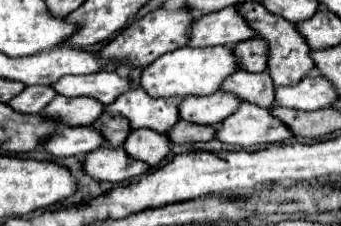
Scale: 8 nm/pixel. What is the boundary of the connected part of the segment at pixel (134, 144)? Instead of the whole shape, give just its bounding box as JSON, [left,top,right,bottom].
[123,128,171,168]

